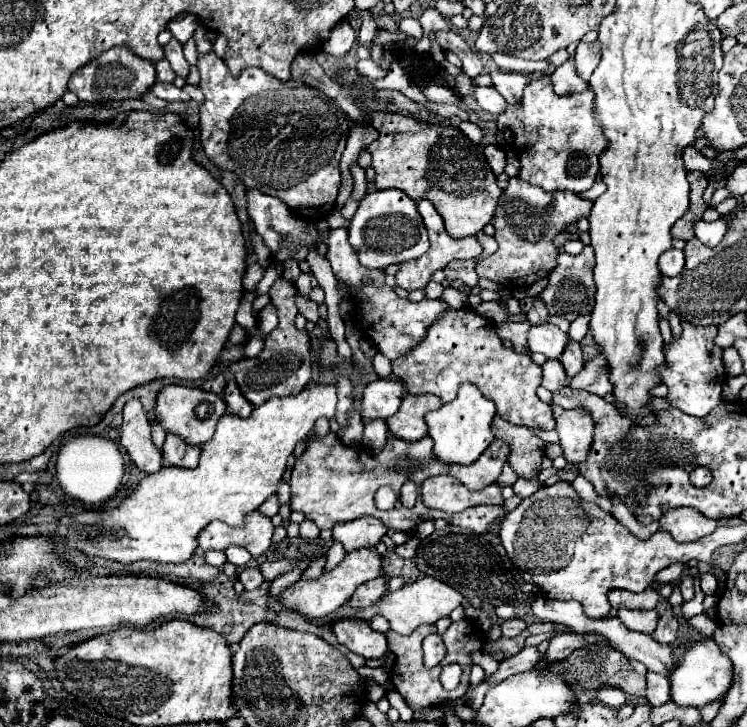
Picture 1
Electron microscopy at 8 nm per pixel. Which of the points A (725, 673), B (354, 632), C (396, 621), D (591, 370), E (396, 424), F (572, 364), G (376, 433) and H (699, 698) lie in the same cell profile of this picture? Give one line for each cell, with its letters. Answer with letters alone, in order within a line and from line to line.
A H
B
C
D
E
F
G

